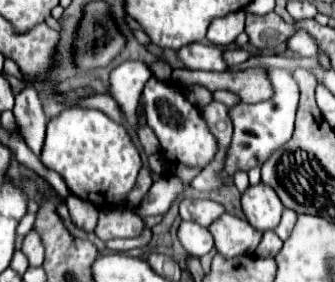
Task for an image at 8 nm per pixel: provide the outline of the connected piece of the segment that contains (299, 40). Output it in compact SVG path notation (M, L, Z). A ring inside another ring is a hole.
M298 32L286 42L286 48L298 56L312 56L316 54L316 42L306 32Z

